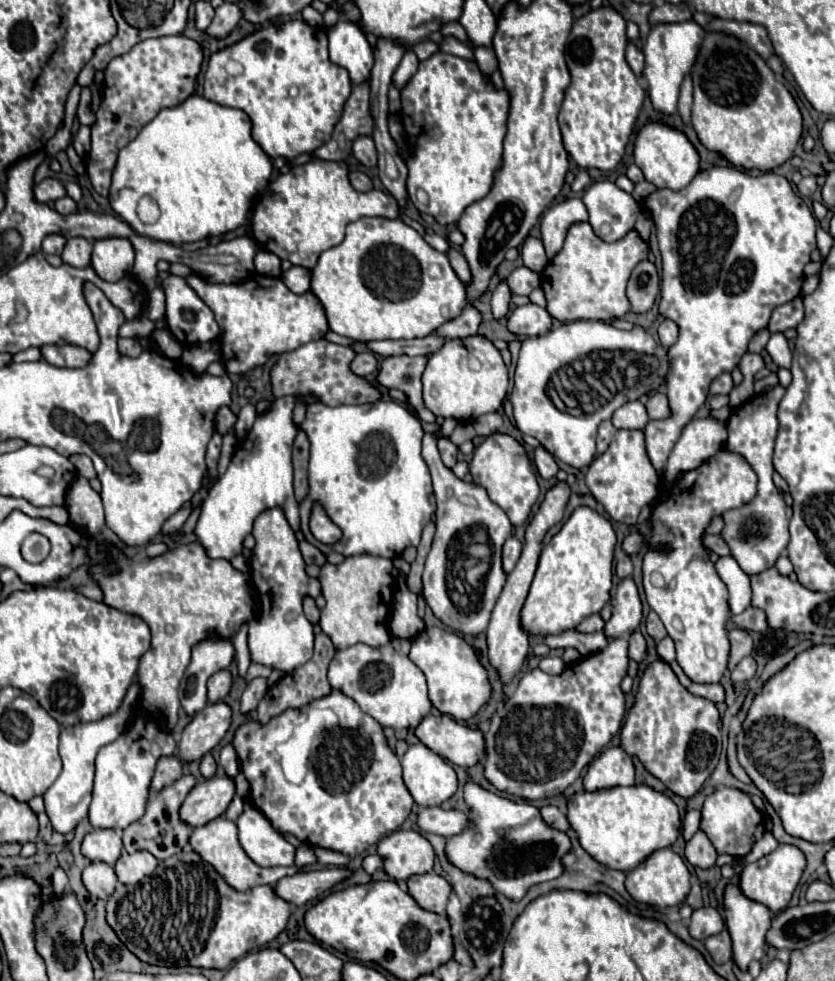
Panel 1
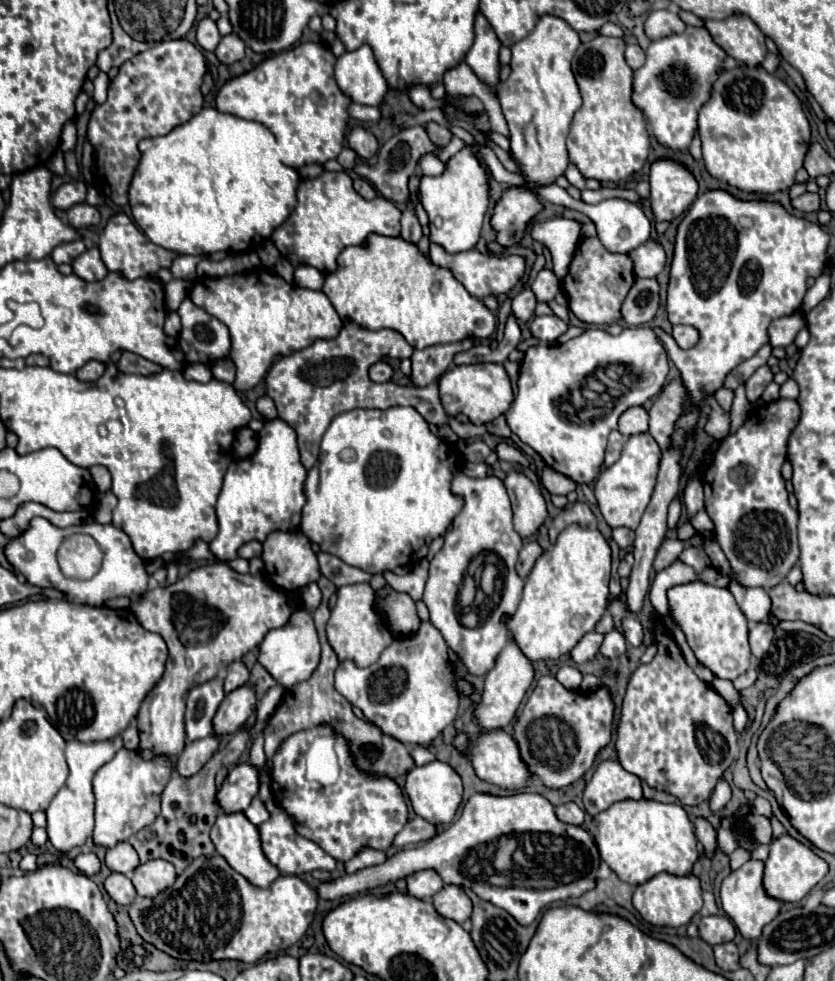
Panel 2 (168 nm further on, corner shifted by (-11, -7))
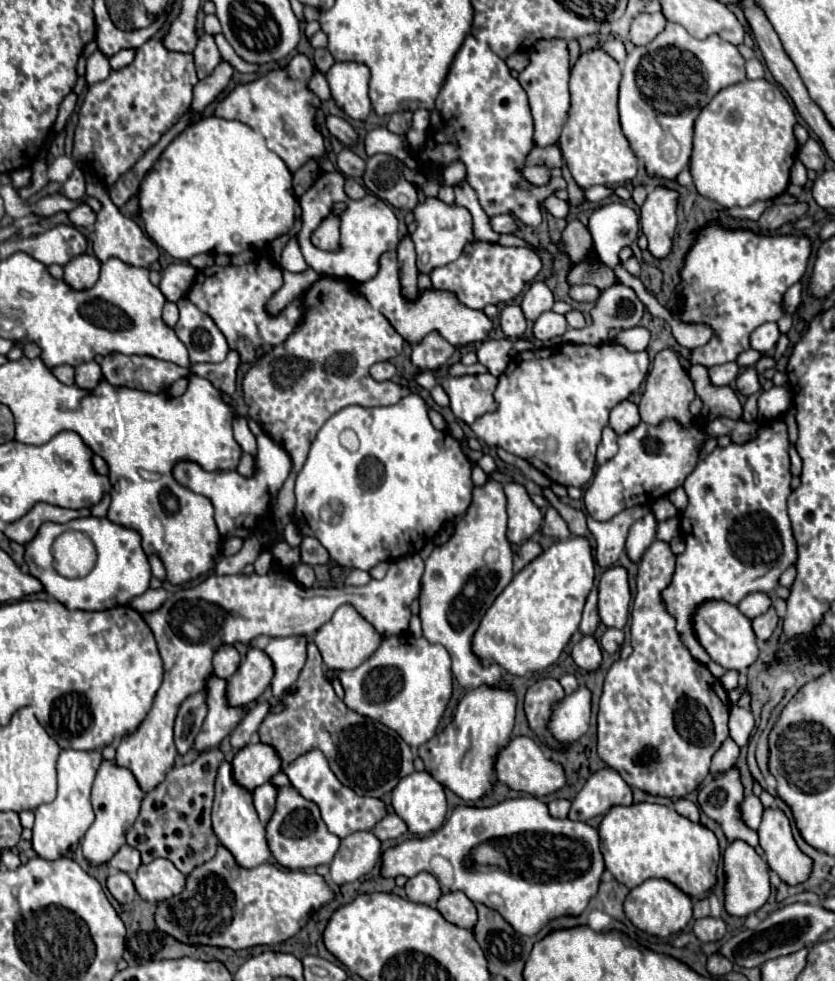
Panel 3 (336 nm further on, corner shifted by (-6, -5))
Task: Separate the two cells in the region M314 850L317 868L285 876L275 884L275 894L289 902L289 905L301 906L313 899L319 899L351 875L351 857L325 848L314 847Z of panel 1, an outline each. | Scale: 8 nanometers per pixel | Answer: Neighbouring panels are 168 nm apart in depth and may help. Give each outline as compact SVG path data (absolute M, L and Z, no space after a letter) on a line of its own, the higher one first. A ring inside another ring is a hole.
M314 847L317 856L318 867L350 867L352 858L335 852L335 850L325 850L325 848Z
M324 867L302 870L292 876L277 881L274 892L289 902L289 905L301 906L313 899L325 896L337 883L351 875L349 867Z

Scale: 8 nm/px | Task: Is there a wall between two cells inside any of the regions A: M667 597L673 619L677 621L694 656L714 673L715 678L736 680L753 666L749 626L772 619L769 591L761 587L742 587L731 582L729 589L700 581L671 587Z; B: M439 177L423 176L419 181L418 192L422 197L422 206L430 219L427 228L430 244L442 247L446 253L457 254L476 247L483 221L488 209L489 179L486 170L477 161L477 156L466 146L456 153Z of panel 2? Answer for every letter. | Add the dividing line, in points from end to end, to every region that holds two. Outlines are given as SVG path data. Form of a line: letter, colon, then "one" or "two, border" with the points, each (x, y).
A: two, border (729, 589), (737, 606), (750, 624)
B: one

